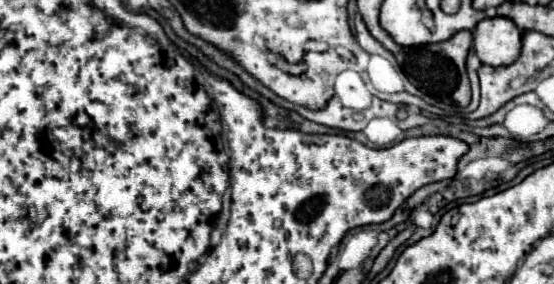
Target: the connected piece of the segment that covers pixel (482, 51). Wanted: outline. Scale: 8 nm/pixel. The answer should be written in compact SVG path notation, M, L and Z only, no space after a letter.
M485 18L475 28L475 52L483 64L509 66L521 54L521 30L509 18Z

